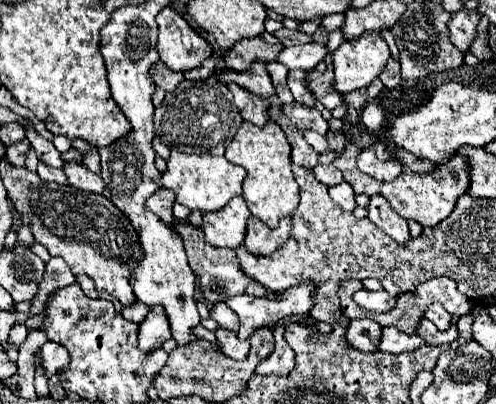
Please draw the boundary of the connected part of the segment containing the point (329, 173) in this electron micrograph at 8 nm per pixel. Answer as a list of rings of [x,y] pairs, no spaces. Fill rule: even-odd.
[[[321,163],[315,167],[315,177],[317,177],[321,183],[329,185],[329,187],[343,181],[343,175],[341,175],[341,171],[339,171],[337,167],[333,167],[333,165],[321,165]]]

